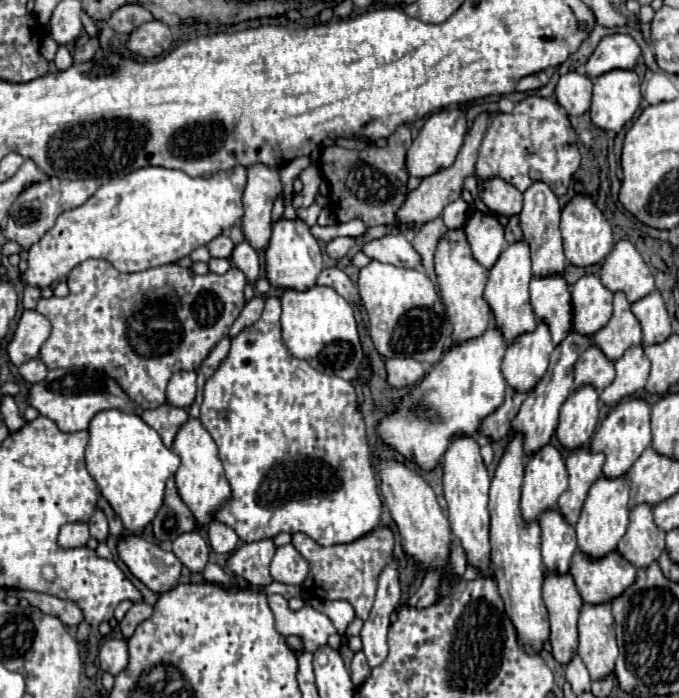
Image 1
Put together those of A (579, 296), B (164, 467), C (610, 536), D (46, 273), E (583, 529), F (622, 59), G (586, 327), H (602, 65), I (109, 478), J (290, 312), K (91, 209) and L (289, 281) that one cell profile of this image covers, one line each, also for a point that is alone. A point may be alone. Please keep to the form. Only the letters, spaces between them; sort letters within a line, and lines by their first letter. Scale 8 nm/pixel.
A G
B I
C E
D K
F H
J
L

